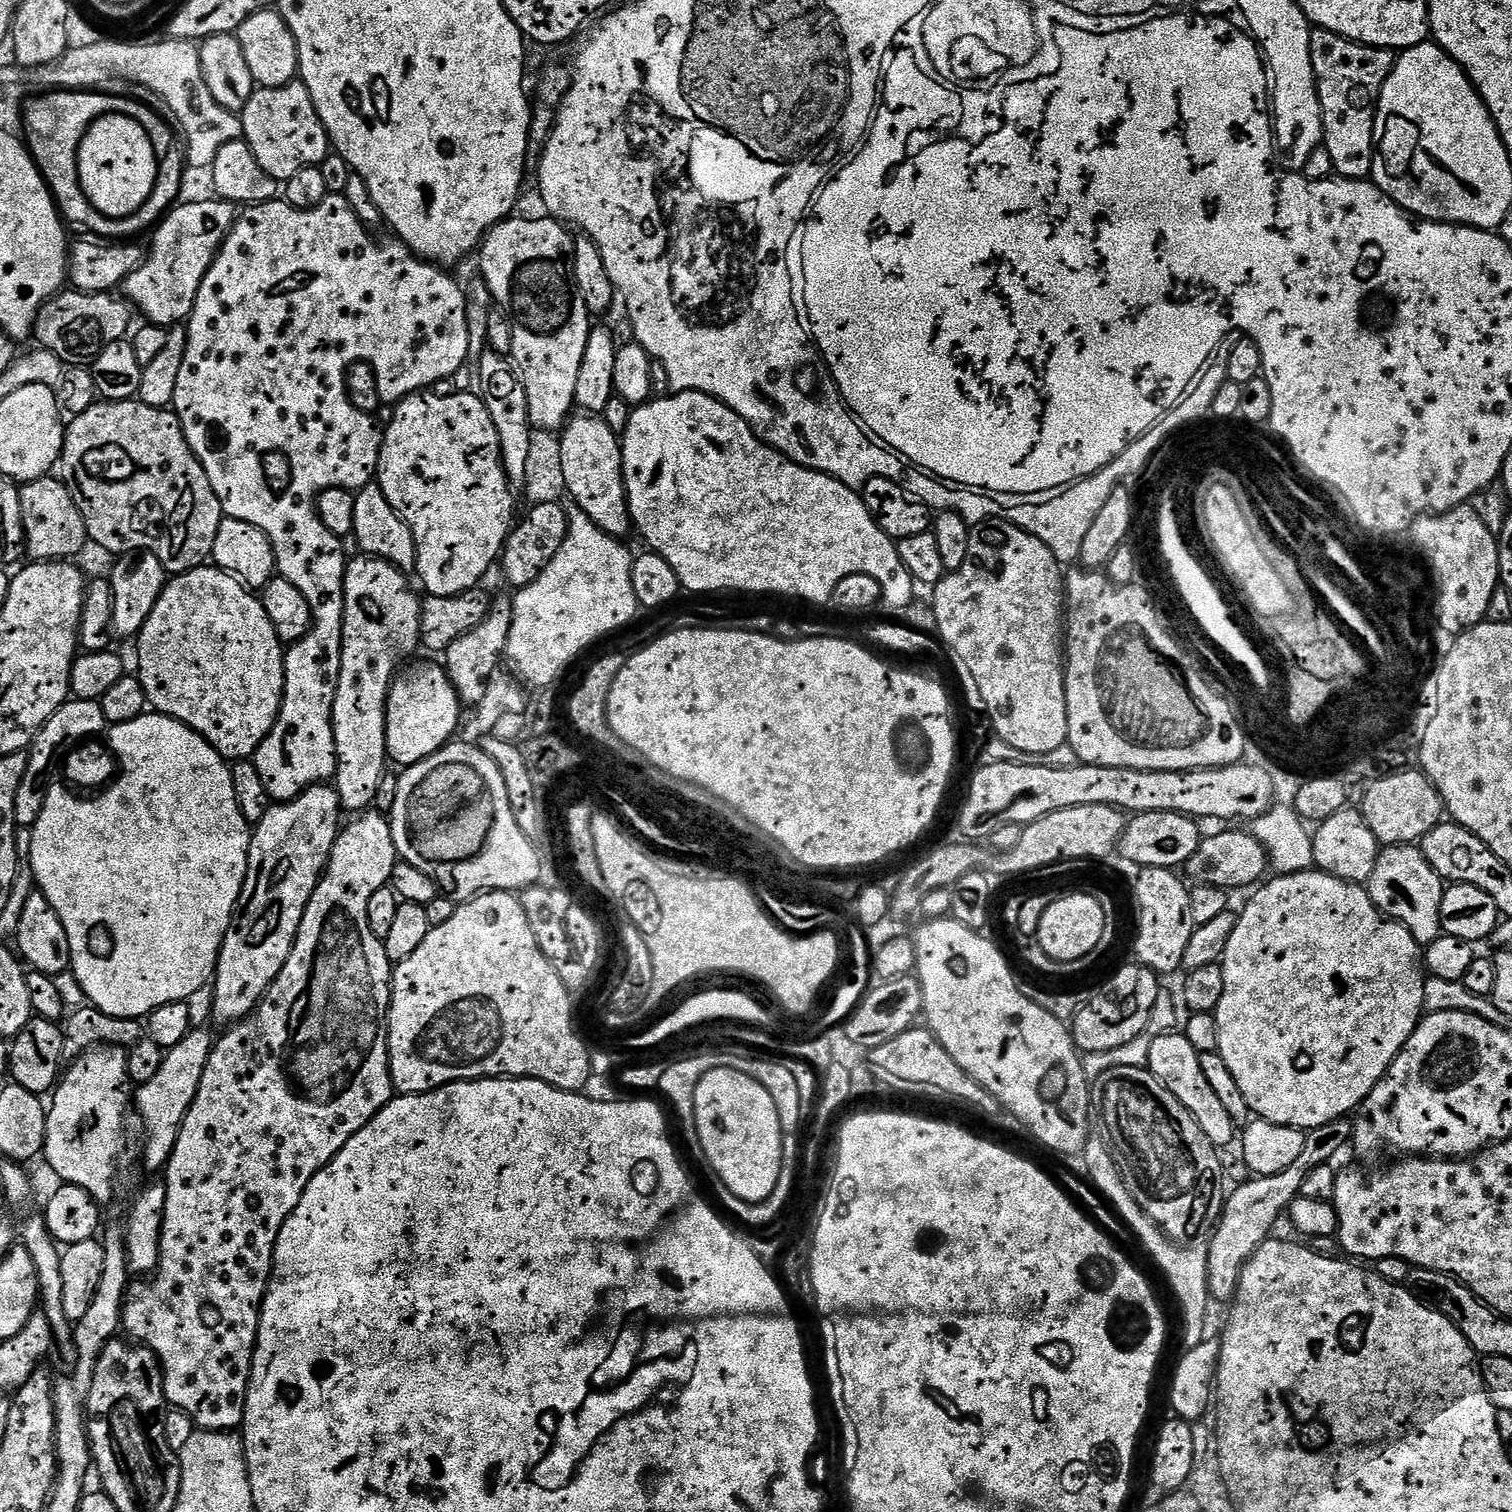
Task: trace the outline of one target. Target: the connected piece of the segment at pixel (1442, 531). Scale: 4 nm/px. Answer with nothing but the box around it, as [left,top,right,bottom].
[1415,504,1500,634]

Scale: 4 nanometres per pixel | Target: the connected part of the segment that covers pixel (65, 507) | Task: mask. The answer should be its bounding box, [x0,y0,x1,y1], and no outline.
[20,475,89,562]

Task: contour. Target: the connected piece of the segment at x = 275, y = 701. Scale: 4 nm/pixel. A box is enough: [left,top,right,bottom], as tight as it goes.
[138,566,285,762]

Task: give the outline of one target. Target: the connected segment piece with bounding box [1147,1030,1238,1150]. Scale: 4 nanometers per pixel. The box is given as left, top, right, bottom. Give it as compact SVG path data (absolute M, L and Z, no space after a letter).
M1179 1031L1163 1032L1153 1038L1147 1069L1154 1074L1154 1078L1158 1078L1158 1082L1162 1082L1162 1086L1166 1086L1166 1090L1170 1090L1170 1094L1174 1094L1174 1098L1178 1098L1178 1102L1182 1102L1182 1106L1186 1106L1186 1110L1190 1110L1194 1122L1202 1126L1202 1134L1210 1138L1215 1148L1224 1150L1235 1136L1237 1139L1238 1130L1234 1122L1230 1122L1230 1114L1214 1095L1210 1082L1206 1082L1206 1077L1202 1075L1200 1053L1190 1046L1190 1042Z

